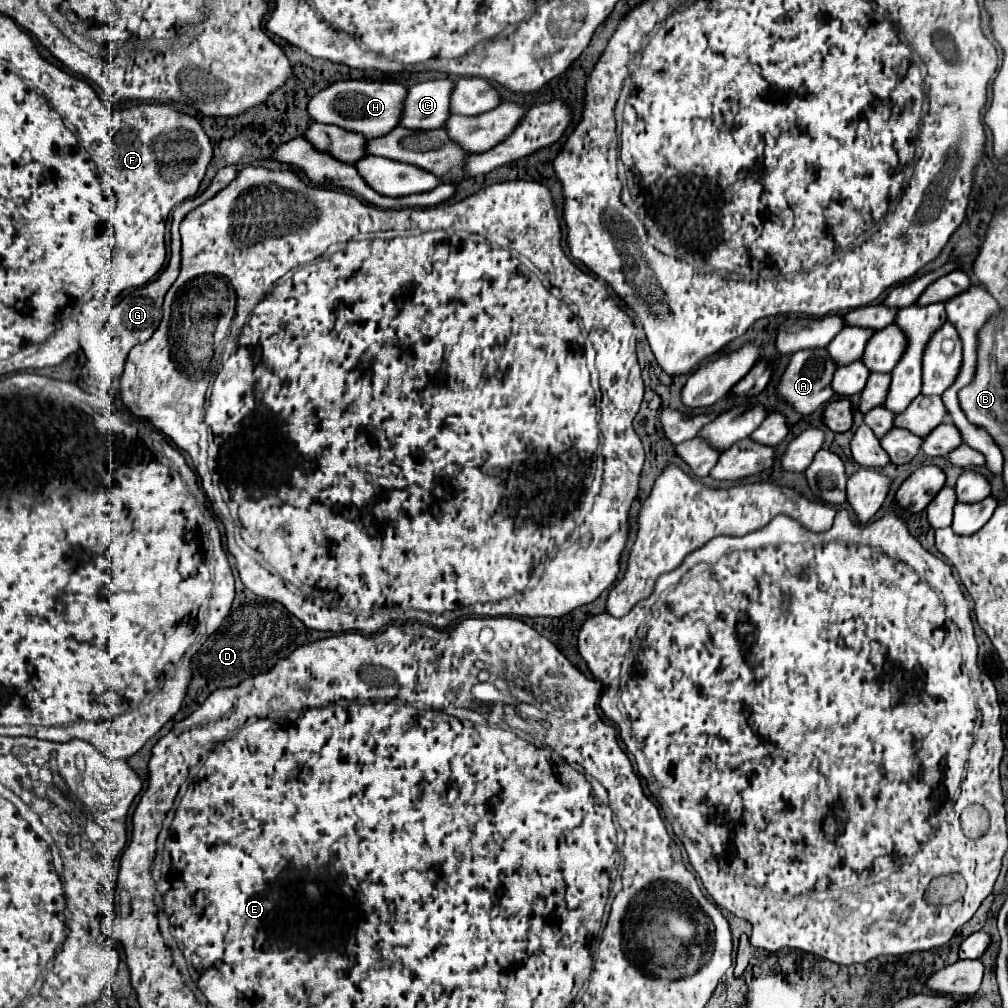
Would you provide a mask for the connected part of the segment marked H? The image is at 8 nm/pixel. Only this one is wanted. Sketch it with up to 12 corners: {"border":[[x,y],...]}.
{"border":[[336,81],[308,115],[364,137],[398,125],[406,87]]}

